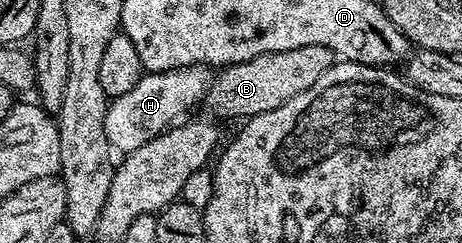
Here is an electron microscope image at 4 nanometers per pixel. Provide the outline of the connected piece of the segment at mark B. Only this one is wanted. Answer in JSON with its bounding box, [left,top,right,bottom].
[205,45,337,121]

